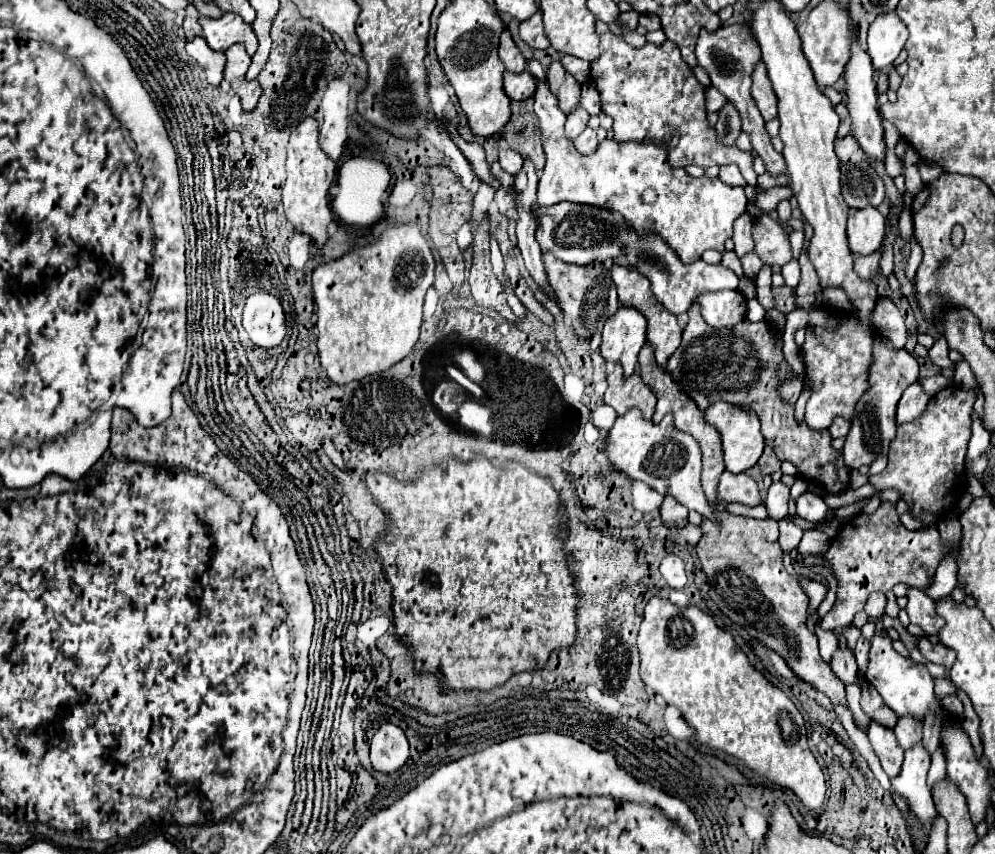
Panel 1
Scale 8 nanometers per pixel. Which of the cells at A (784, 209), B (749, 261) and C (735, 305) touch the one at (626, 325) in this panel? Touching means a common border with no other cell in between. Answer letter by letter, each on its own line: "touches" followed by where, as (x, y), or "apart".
A: apart
B: apart
C: apart

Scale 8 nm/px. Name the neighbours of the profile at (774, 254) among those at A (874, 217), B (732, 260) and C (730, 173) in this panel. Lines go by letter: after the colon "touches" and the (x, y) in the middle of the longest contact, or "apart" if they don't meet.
A: apart
B: apart
C: apart

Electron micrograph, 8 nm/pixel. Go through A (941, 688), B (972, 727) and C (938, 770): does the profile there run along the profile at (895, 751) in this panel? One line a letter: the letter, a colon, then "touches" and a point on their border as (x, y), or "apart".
A: apart
B: apart
C: apart

